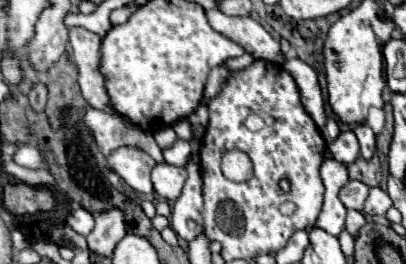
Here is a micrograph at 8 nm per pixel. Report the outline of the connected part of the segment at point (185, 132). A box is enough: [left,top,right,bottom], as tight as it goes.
[172,118,194,142]

